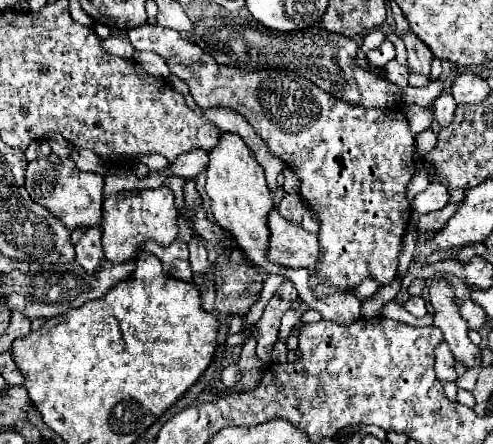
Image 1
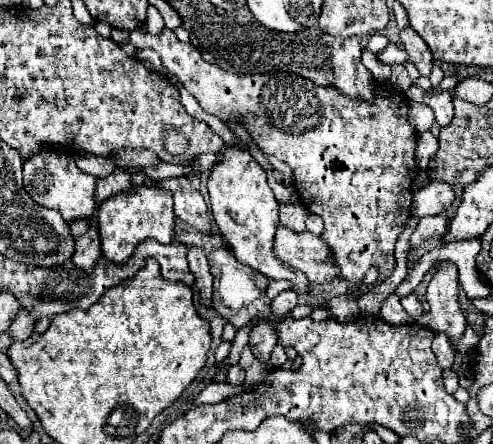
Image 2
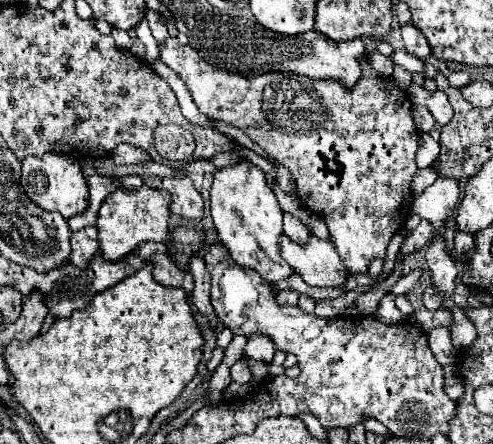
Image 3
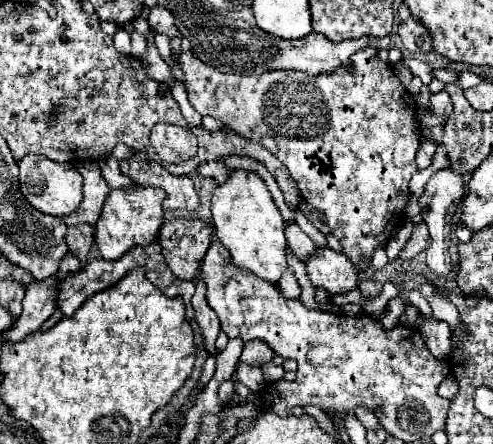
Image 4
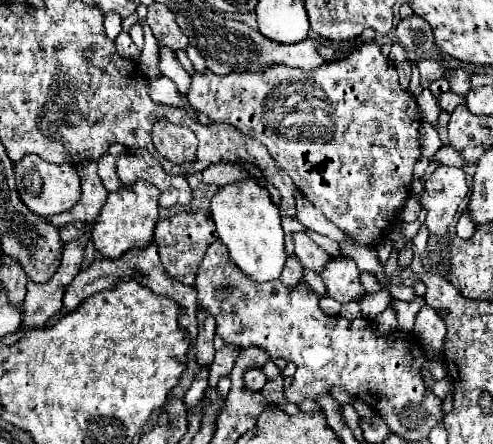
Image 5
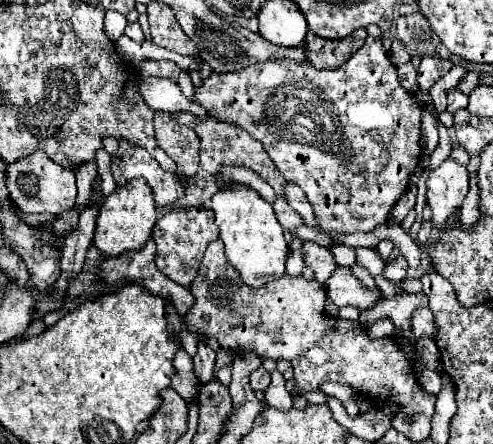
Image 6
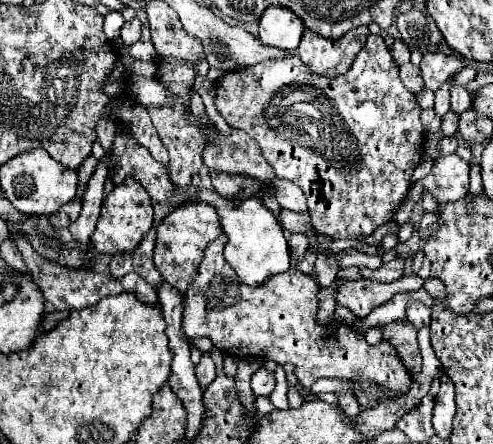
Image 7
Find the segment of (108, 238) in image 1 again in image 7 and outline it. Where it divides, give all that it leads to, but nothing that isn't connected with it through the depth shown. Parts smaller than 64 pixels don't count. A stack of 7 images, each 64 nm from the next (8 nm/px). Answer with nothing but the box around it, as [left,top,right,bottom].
[92,178,152,254]

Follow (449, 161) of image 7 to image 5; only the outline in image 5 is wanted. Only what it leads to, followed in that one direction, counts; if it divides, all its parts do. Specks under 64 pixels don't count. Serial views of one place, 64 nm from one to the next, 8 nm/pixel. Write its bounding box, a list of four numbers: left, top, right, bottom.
[422,166,468,234]

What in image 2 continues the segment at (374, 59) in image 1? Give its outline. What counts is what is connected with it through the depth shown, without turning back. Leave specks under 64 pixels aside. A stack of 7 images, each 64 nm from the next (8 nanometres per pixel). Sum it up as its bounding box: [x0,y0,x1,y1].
[378,44,410,64]

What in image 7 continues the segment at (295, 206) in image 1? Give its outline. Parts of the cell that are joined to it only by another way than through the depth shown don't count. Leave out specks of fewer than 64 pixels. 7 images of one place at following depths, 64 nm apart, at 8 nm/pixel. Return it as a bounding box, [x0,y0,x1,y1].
[316,252,338,288]

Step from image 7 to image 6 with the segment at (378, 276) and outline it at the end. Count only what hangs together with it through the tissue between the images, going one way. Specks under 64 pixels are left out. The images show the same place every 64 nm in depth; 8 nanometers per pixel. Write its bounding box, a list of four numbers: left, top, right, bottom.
[384,256,406,282]

